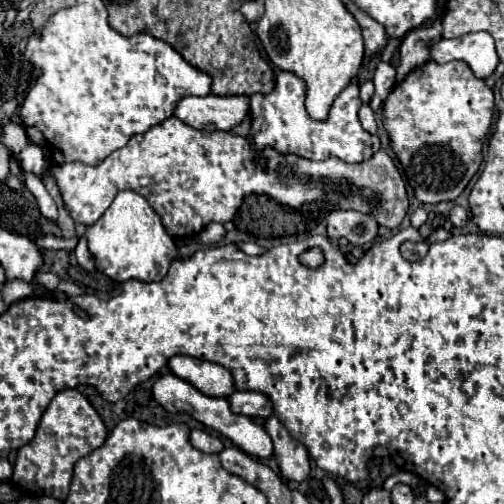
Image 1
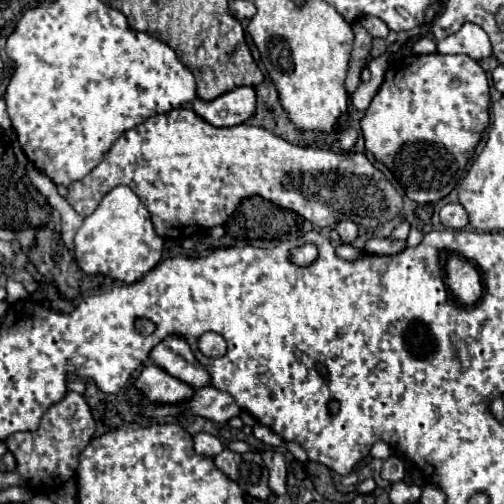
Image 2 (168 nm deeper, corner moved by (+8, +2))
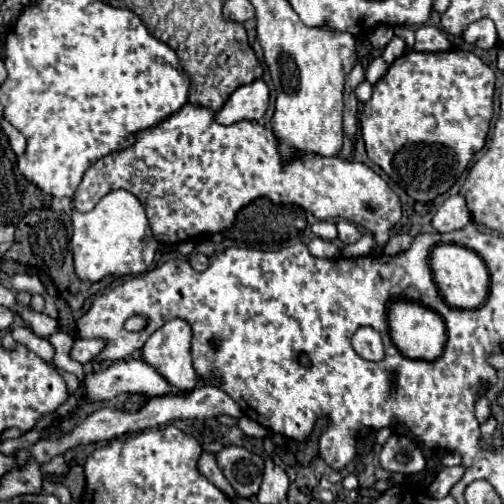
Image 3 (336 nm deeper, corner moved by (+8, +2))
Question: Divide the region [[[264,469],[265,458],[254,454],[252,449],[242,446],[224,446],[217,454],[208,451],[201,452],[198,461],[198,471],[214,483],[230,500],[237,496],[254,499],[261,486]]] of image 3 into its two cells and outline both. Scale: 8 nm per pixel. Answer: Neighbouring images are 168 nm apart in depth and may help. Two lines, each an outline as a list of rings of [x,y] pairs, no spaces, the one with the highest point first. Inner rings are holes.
[[[224,446],[216,454],[216,462],[237,496],[251,499],[257,496],[265,458],[242,446]]]
[[[208,451],[201,452],[198,461],[198,471],[200,471],[206,479],[214,483],[230,500],[237,498],[236,491],[234,491],[230,482],[226,480],[221,469],[218,468],[216,454],[209,453]]]

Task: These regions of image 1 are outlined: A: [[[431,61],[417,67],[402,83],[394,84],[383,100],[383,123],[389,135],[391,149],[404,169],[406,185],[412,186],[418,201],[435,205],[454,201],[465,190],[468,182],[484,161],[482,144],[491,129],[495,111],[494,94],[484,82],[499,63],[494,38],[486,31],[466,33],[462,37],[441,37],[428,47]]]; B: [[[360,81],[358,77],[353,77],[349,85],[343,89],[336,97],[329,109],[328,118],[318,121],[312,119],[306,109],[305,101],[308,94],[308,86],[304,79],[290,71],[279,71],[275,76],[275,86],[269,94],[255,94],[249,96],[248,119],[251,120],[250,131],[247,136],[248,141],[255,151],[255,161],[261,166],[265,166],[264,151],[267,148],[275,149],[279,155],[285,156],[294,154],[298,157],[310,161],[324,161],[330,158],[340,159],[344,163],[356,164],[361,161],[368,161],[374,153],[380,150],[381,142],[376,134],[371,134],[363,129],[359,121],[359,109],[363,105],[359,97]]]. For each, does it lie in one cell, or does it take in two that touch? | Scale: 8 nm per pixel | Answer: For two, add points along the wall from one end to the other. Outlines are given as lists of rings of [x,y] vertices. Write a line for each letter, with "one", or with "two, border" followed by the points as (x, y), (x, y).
A: two, border (431, 61), (445, 63), (450, 60), (461, 60), (476, 76), (483, 80)
B: one

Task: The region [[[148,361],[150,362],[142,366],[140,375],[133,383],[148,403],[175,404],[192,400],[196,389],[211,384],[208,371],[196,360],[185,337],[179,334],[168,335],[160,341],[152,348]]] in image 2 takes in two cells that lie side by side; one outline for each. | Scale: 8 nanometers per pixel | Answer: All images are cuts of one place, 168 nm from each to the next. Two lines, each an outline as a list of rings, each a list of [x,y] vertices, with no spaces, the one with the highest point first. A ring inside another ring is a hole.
[[[179,334],[168,335],[160,341],[152,348],[148,361],[195,390],[211,384],[208,371],[196,360],[185,337]]]
[[[146,363],[139,374],[133,384],[144,394],[148,403],[182,403],[182,401],[192,400],[194,396],[195,389],[172,377],[156,364]]]

